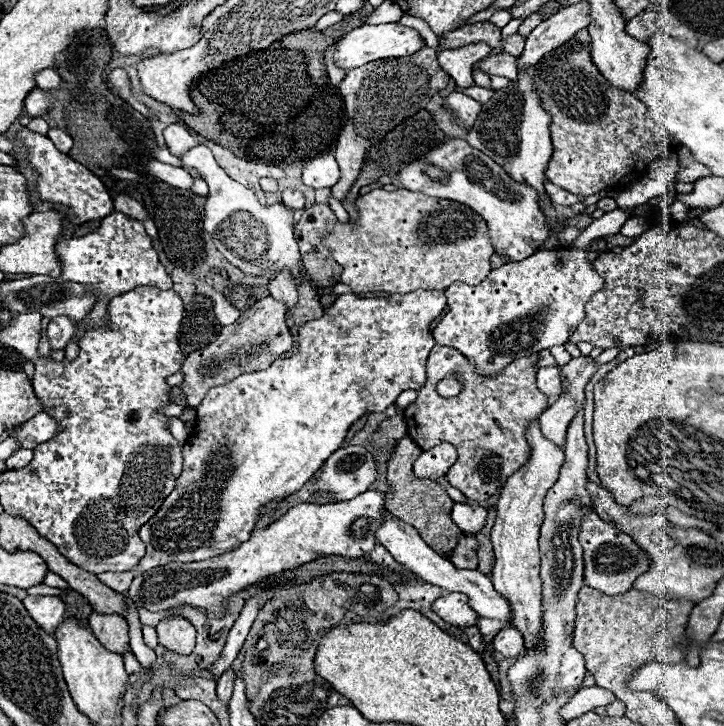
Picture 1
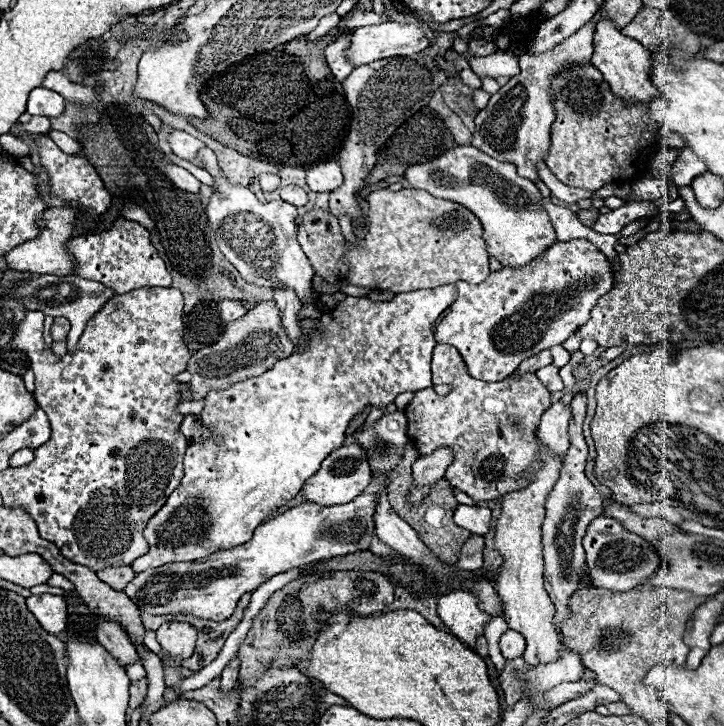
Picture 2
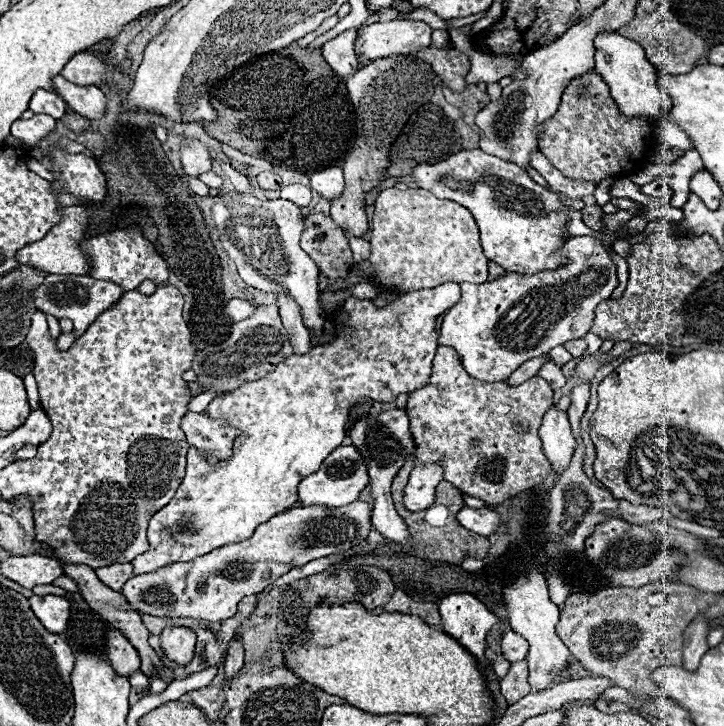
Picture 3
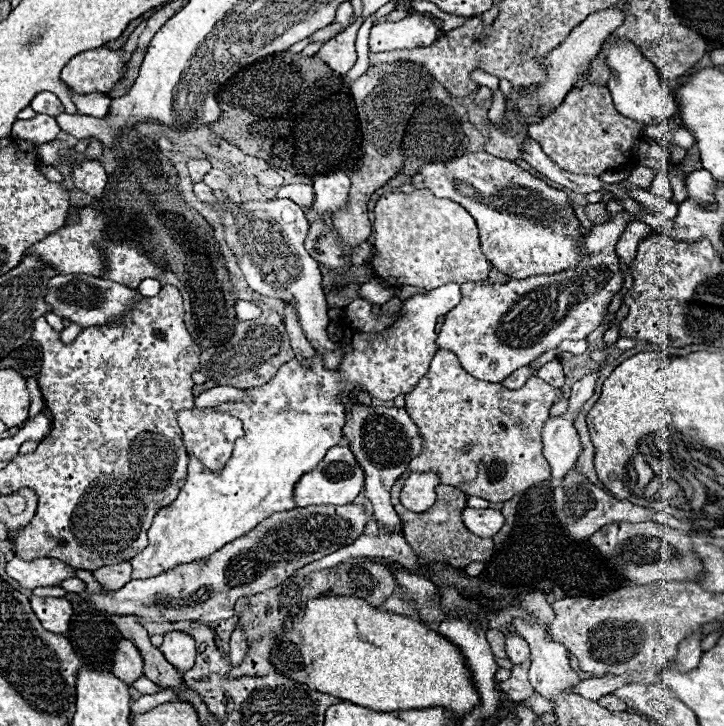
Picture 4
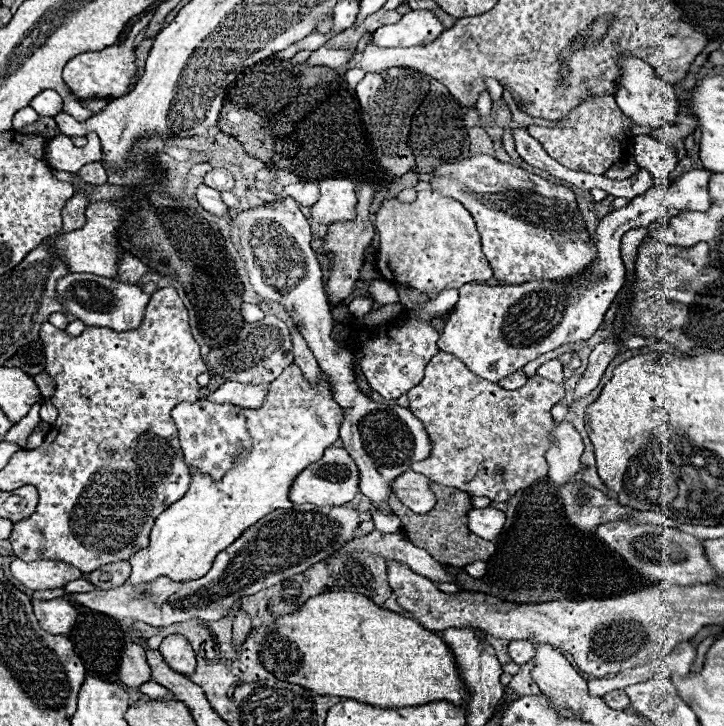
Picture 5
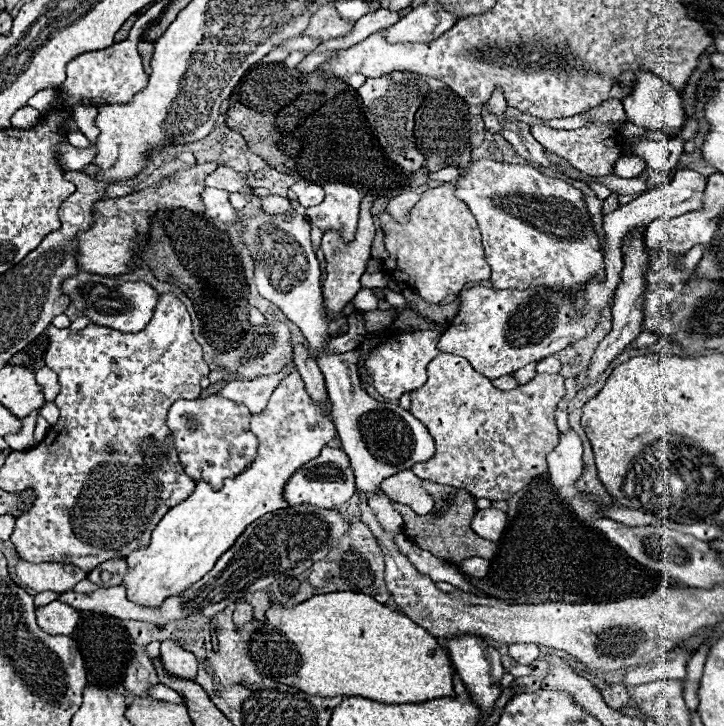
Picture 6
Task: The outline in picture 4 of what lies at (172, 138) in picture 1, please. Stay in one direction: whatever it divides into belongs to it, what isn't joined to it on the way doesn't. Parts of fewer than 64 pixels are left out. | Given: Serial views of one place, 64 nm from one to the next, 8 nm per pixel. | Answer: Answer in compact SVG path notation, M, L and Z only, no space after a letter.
M190 158L186 162L188 170L190 170L190 178L192 182L200 182L204 178L204 174L212 168L210 162L206 158Z

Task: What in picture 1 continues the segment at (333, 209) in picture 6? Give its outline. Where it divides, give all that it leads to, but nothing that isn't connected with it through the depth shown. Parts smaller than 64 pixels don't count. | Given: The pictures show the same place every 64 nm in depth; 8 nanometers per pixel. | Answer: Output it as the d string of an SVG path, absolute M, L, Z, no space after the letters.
M324 152L306 162L302 170L302 180L312 188L332 188L340 180L340 168L334 154Z

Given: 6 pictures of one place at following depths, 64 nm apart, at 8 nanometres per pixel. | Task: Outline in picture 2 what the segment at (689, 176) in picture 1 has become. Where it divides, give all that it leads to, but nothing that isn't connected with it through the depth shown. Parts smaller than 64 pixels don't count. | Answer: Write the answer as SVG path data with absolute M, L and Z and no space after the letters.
M682 148L678 160L676 160L674 168L672 168L672 182L674 182L678 188L680 188L680 186L690 186L690 182L692 182L696 176L704 174L704 172L708 172L706 164L704 164L700 158L696 158L690 148Z

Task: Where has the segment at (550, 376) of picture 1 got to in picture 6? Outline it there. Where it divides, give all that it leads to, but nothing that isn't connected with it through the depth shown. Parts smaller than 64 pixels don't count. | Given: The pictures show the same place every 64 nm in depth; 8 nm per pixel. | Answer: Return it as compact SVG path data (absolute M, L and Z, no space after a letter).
M548 356L548 358L544 358L544 360L538 362L536 372L538 372L538 374L558 374L558 372L560 372L560 362L558 362L556 358Z

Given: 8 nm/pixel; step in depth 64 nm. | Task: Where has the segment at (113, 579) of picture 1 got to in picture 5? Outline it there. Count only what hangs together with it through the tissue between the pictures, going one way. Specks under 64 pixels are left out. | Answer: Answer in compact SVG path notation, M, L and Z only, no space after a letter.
M126 560L116 562L116 564L106 564L100 566L98 570L90 572L90 582L96 588L118 588L120 584L124 584L130 576L130 564Z

